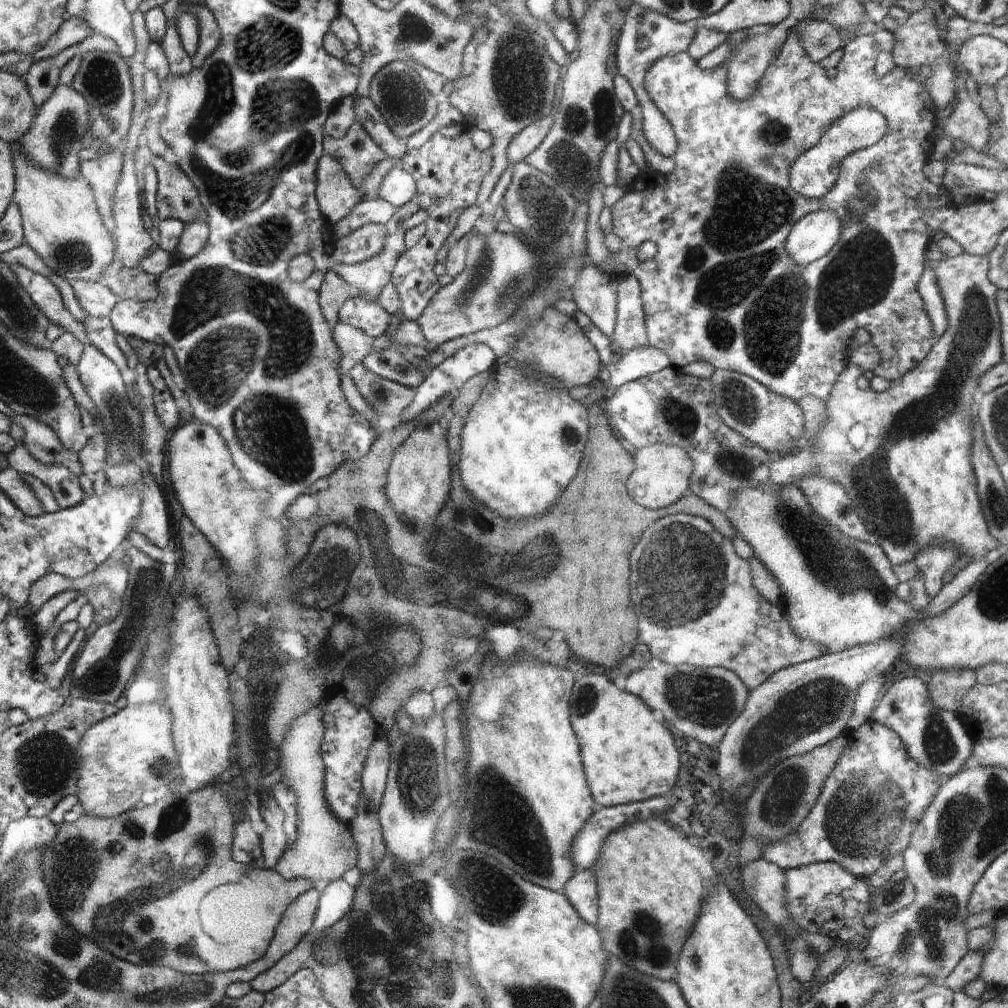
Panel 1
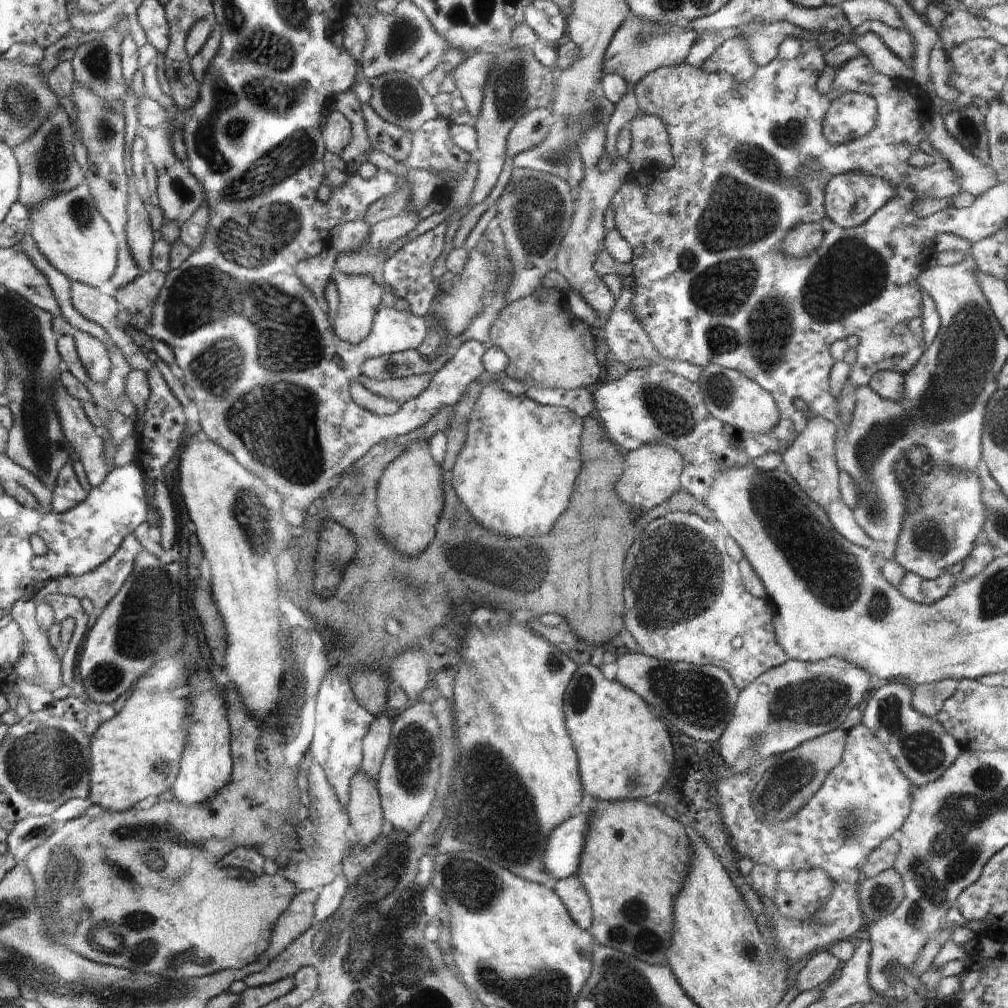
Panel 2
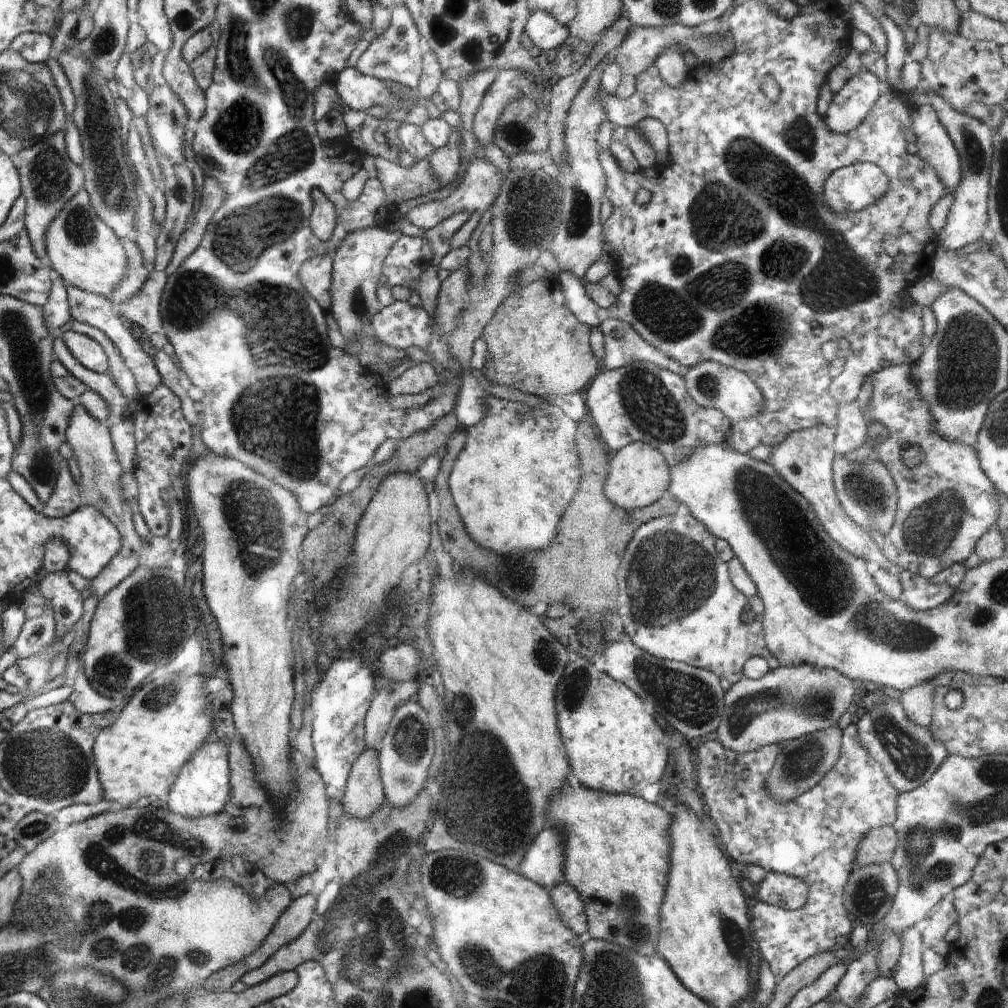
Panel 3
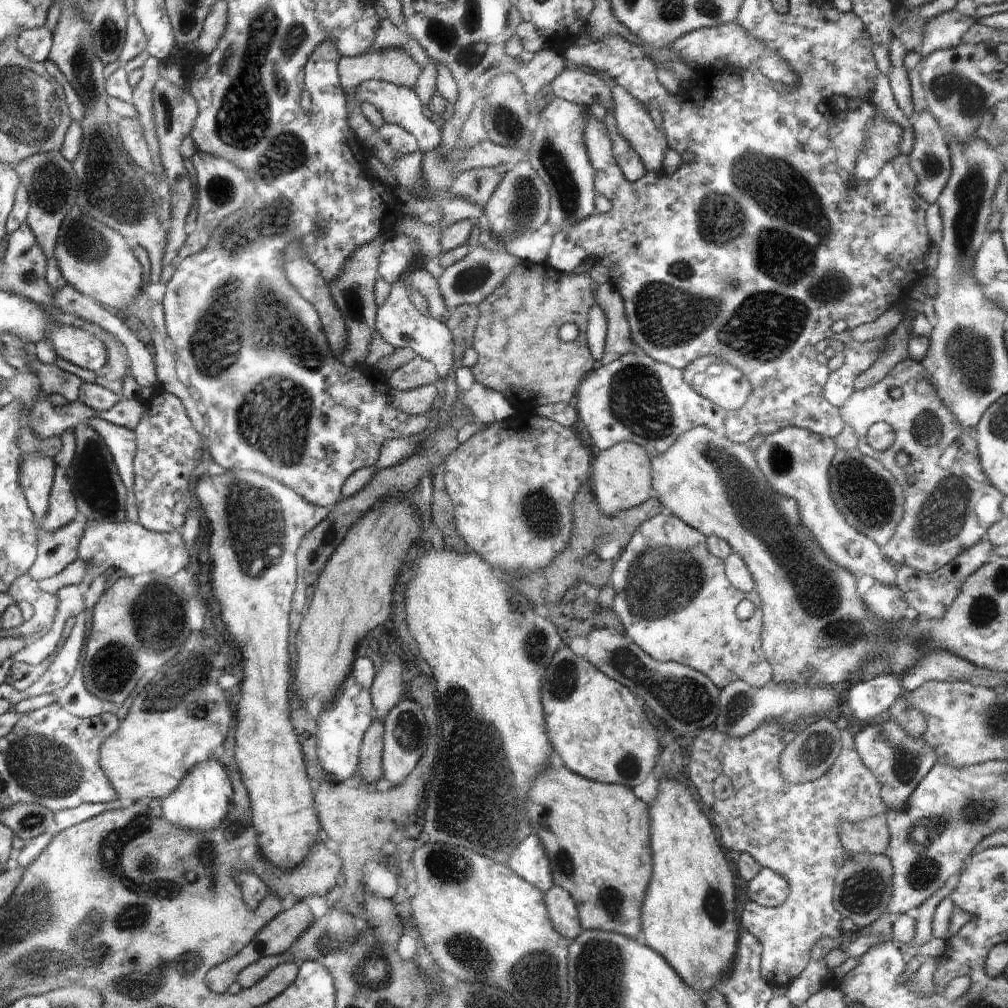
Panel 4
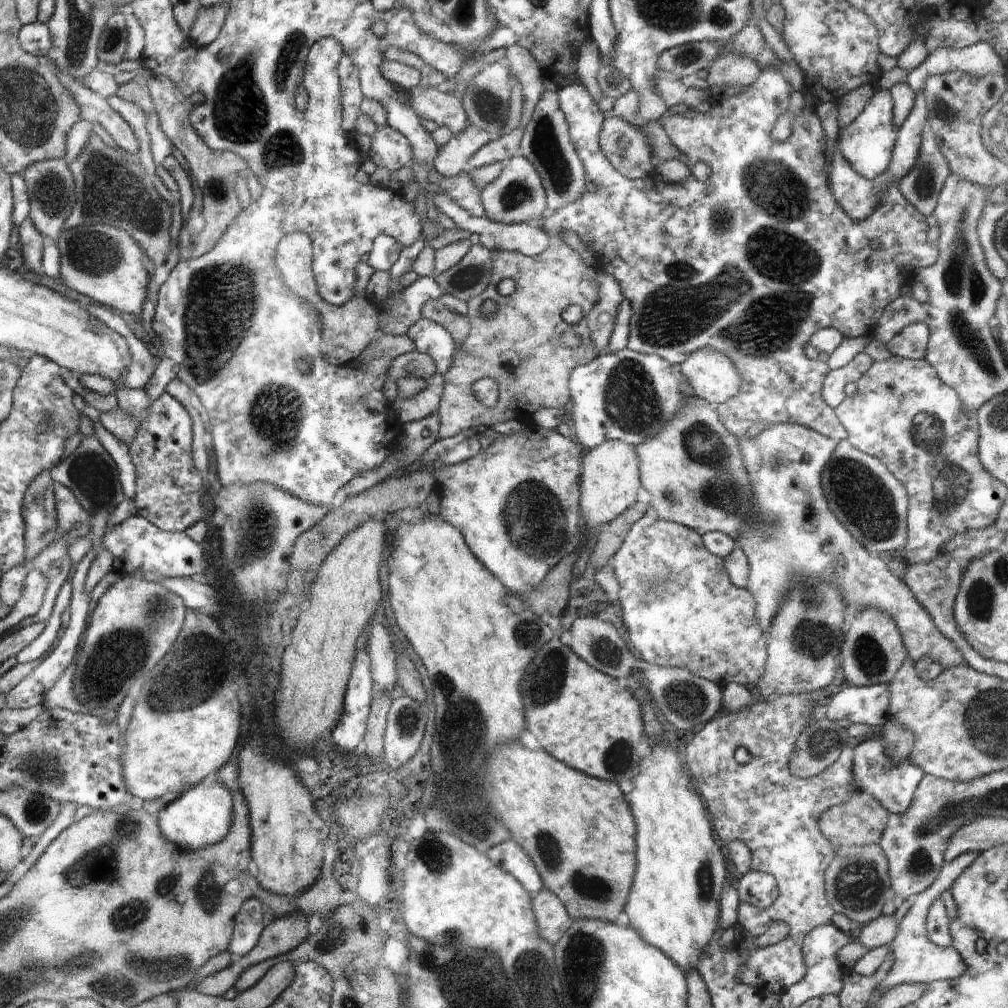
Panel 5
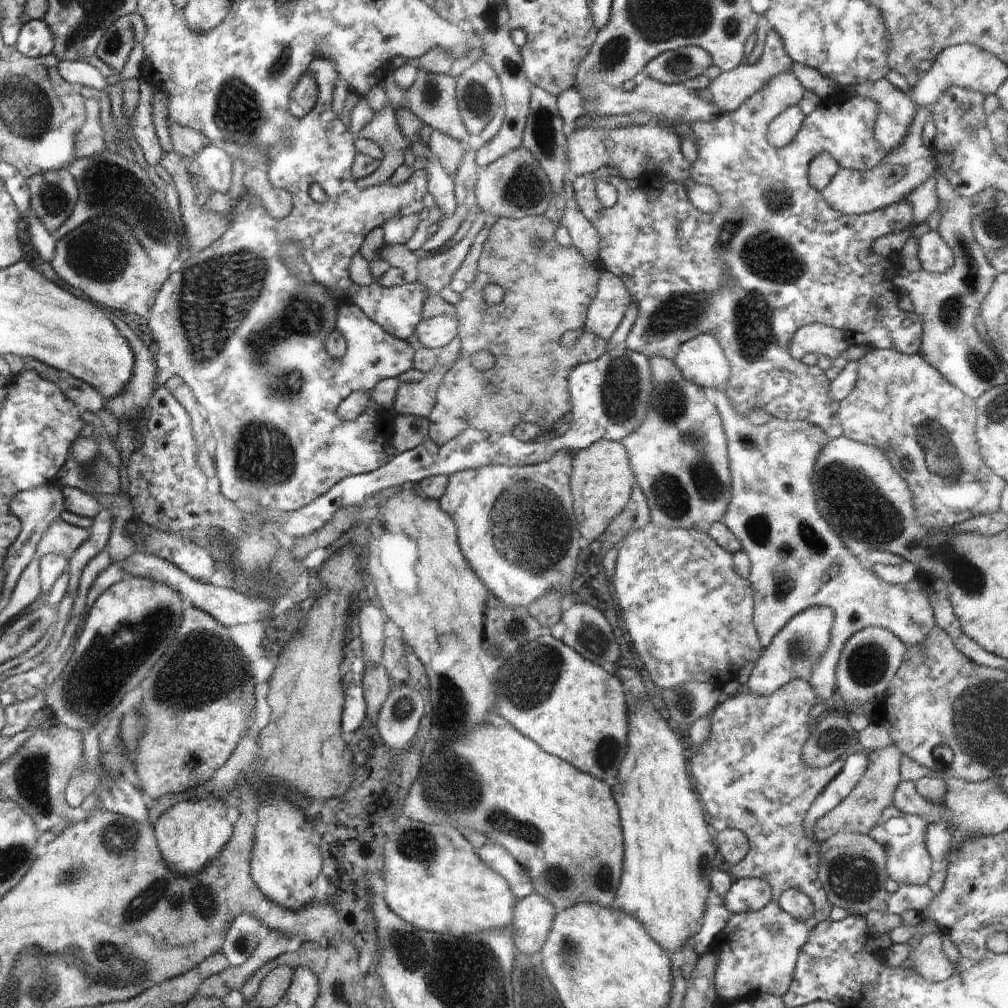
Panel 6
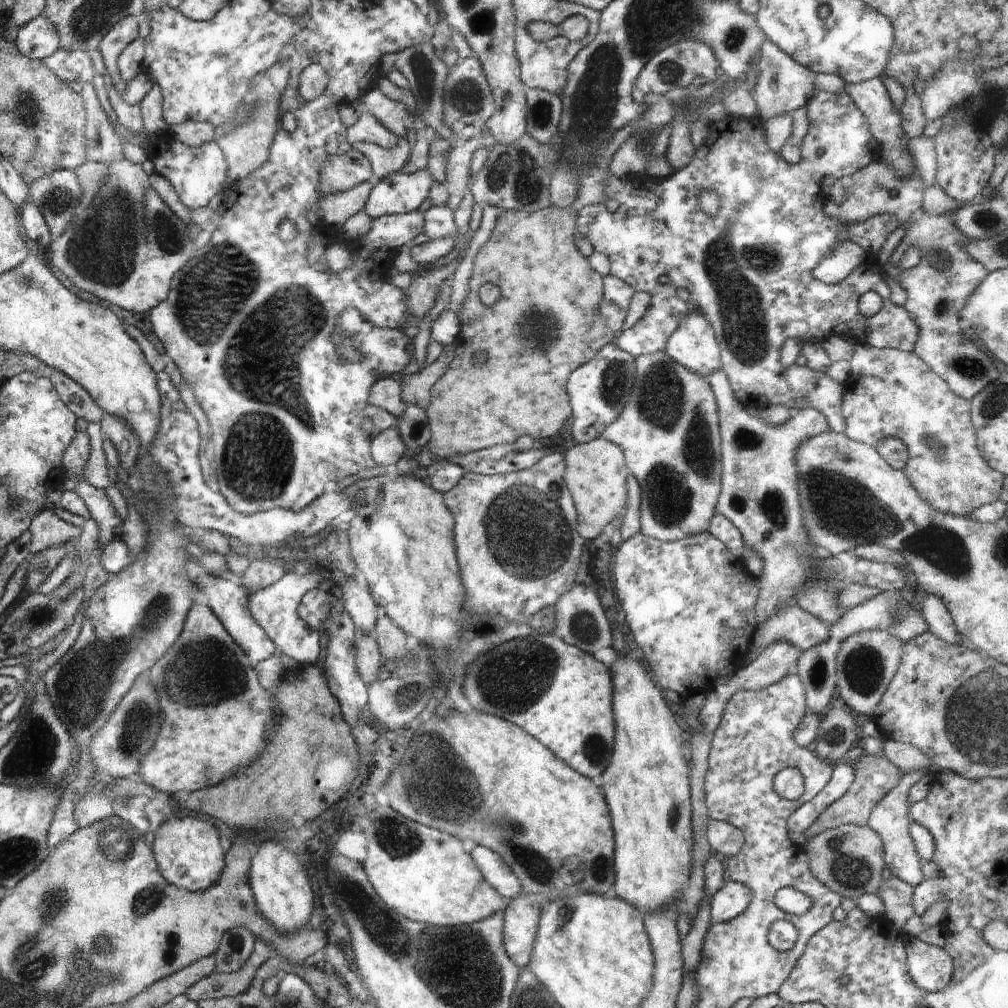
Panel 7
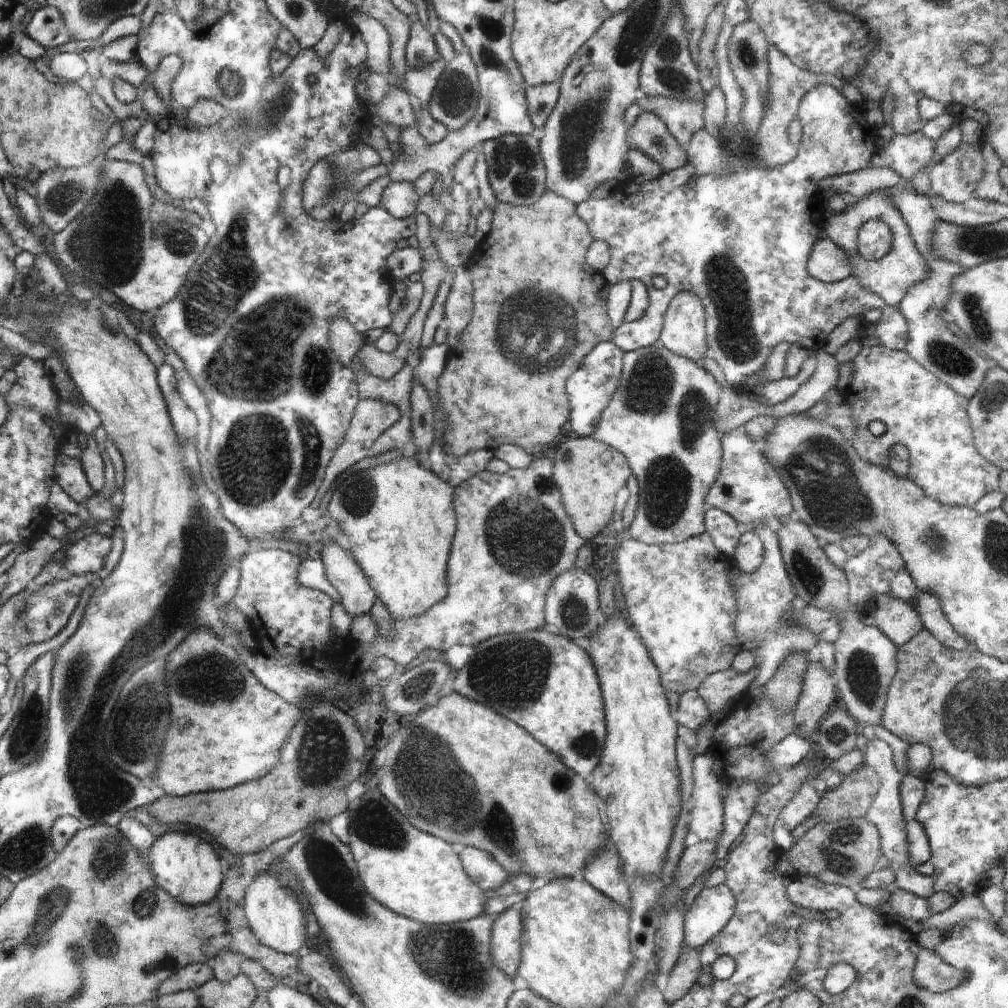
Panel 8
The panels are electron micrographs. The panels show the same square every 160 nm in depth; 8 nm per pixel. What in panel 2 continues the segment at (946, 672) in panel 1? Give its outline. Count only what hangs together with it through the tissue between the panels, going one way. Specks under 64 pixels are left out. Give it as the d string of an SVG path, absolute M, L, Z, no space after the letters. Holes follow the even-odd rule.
M944 679L917 685L911 703L924 716L936 717L942 710L944 702L955 693L958 684L959 681L956 679Z

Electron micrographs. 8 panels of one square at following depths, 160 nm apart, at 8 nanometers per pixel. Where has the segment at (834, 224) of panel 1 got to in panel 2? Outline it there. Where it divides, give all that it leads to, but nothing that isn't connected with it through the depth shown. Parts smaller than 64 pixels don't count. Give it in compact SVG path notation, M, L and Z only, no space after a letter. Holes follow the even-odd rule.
M819 222L799 224L783 238L781 249L786 256L799 259L814 252L824 240L825 232Z

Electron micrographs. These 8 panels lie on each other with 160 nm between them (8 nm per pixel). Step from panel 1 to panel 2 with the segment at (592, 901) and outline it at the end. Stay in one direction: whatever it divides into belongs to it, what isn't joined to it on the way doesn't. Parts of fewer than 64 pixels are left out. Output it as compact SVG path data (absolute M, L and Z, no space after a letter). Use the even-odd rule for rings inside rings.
M577 877L558 879L551 884L553 891L560 897L570 918L583 929L590 930L593 910L582 881Z

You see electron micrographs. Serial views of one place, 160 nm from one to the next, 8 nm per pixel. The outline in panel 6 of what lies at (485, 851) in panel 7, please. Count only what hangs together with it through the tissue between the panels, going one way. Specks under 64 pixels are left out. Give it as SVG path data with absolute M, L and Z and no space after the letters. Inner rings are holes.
M484 844L477 848L478 856L509 884L517 901L525 899L534 892L532 881L521 864L499 844Z

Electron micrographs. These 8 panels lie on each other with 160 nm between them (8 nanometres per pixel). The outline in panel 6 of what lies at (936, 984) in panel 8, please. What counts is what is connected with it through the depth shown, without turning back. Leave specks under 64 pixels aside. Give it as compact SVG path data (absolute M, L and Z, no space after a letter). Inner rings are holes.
M938 930L924 934L916 949L903 962L904 969L916 971L927 981L938 982L950 978L959 958L955 944L946 940L944 932Z

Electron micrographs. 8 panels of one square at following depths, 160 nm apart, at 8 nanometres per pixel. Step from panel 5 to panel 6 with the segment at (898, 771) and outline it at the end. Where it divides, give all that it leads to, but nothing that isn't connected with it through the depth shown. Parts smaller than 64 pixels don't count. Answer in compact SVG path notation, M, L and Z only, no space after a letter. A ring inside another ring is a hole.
M854 753L846 758L842 770L826 785L826 788L814 800L803 822L805 833L813 836L814 823L829 810L837 807L847 794L860 782L869 765L864 753ZM900 781L893 794L893 805L900 811L909 815L922 816L935 823L940 819L949 819L944 802L932 804L926 800L916 789L912 781Z

